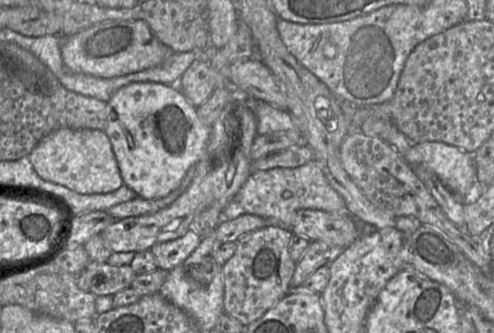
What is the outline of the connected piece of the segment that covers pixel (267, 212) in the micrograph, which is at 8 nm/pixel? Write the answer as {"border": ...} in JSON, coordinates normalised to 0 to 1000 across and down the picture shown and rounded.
{"border":[[[640,477],[599,505],[561,502],[510,517],[478,586],[451,622],[447,664],[506,643],[530,652],[551,676],[587,691],[595,643],[607,628],[704,643],[694,595],[668,556],[650,492]]]}

